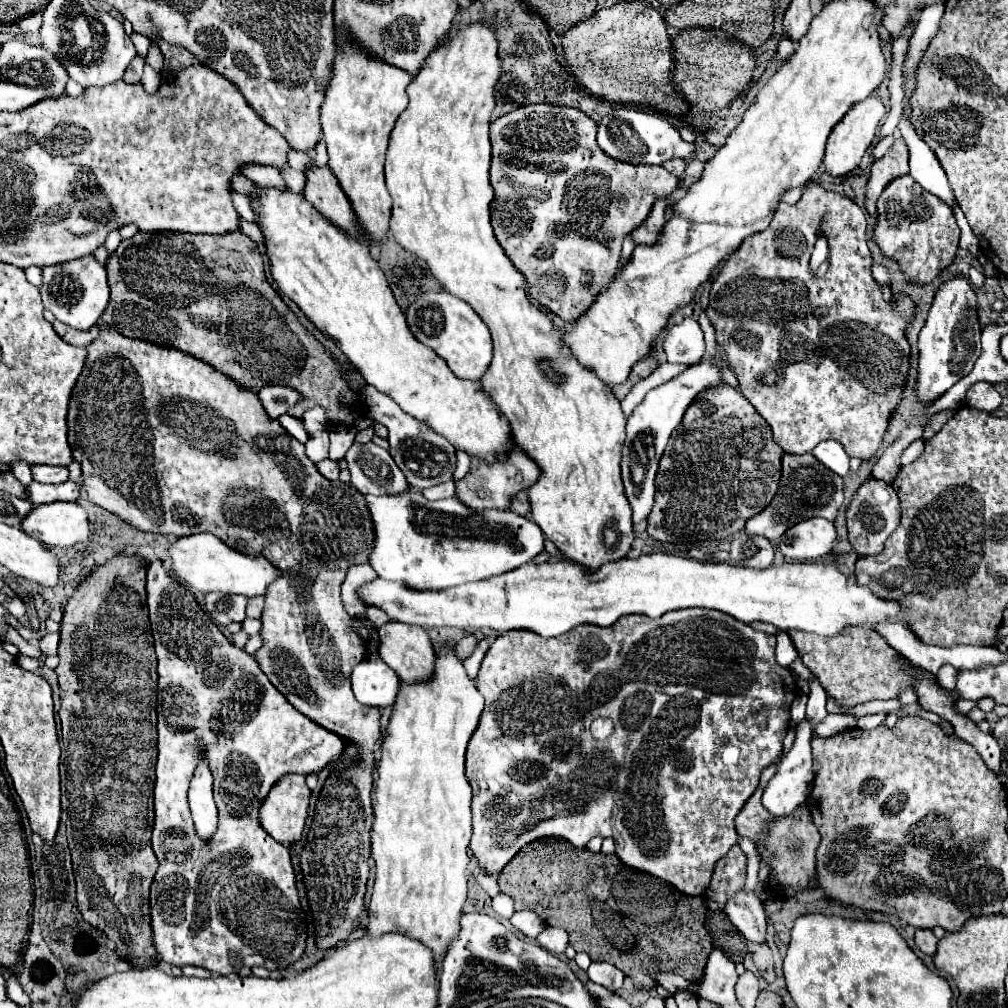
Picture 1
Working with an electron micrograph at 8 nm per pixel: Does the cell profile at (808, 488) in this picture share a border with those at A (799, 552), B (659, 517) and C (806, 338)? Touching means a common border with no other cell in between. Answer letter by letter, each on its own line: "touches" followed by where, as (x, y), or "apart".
A: touches (801, 521)
B: touches (773, 498)
C: touches (797, 453)

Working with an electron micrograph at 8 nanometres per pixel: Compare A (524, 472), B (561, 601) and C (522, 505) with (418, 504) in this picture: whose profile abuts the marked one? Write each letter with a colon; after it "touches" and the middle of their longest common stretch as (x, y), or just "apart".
A: touches (479, 510)
B: touches (454, 585)
C: touches (517, 513)

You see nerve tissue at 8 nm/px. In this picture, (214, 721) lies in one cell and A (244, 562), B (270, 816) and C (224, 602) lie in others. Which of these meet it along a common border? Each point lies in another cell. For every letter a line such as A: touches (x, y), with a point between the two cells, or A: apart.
A: touches (181, 584)
B: touches (263, 802)
C: touches (209, 616)

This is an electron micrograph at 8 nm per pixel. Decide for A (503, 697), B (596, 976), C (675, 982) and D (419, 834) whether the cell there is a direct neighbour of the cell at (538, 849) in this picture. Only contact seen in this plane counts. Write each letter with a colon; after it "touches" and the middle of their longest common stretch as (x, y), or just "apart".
A: touches (655, 877)
B: touches (610, 964)
C: touches (674, 974)
D: apart

